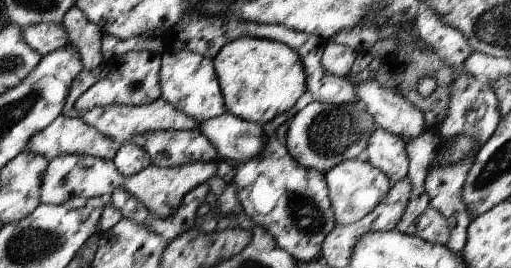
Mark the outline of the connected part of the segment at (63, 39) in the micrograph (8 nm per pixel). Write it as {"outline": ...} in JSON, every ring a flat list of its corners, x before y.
{"outline":[[39,23,23,29,25,42,39,54,46,55,71,44,62,23]]}

